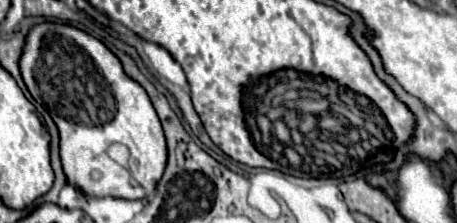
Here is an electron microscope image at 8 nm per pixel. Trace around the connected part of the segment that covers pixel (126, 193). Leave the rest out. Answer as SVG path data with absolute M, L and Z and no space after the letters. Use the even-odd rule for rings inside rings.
M38 23L30 27L30 33L26 35L26 49L22 51L20 73L30 95L48 109L58 127L62 167L70 185L94 197L112 195L124 199L140 199L154 193L156 183L166 167L166 141L160 119L150 105L148 93L142 89L142 85L138 85L138 81L126 77L118 57L100 39L68 23ZM112 143L122 143L130 149L130 169L118 165L108 157L106 149Z

